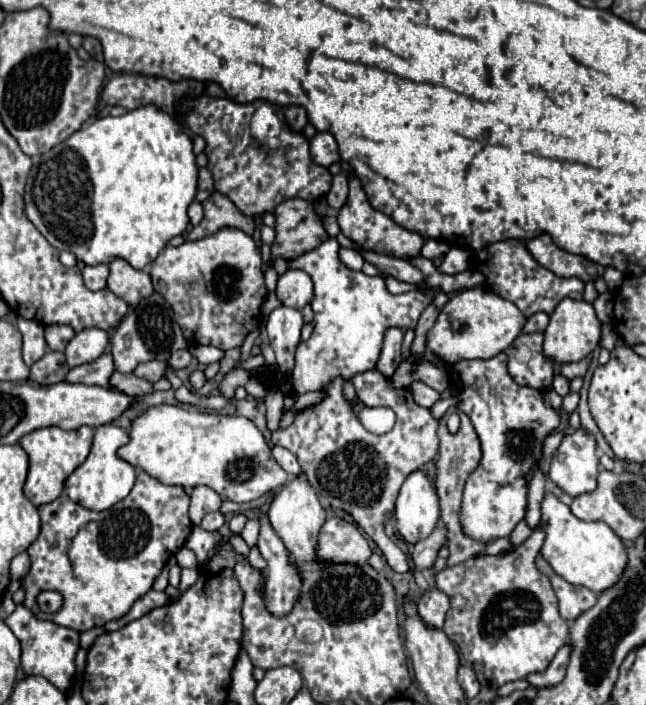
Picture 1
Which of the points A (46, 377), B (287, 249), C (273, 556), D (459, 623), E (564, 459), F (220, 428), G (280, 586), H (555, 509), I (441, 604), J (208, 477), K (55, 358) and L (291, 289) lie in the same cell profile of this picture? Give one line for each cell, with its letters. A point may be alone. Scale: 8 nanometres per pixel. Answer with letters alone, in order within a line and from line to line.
A K
B
C G
D
E
F J
H
I
L

